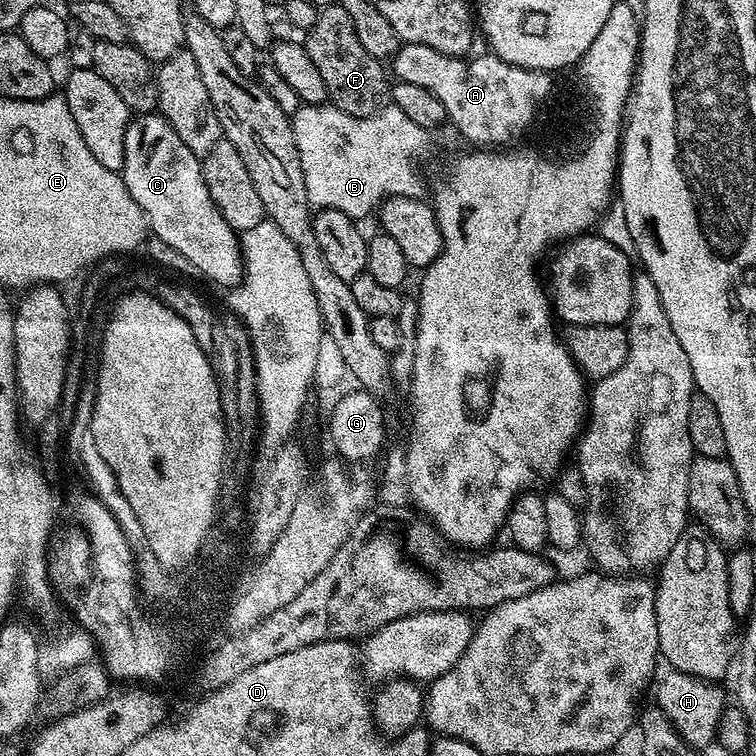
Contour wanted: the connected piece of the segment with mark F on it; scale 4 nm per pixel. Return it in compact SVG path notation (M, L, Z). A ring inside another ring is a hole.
M329 2L326 7L321 8L318 22L314 22L314 26L307 29L305 36L308 37L303 37L303 46L311 61L318 66L333 105L341 108L346 114L373 116L389 103L389 73L385 65L373 58L370 50L366 50L366 46L362 46L354 30L350 13L340 3Z

